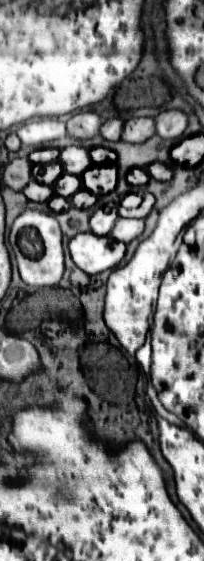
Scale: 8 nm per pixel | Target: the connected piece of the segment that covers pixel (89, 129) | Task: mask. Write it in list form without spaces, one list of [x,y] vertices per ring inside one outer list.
[[[80,112],[66,122],[66,128],[68,128],[68,136],[76,140],[88,140],[98,134],[100,124],[102,124],[102,118],[96,112]]]

